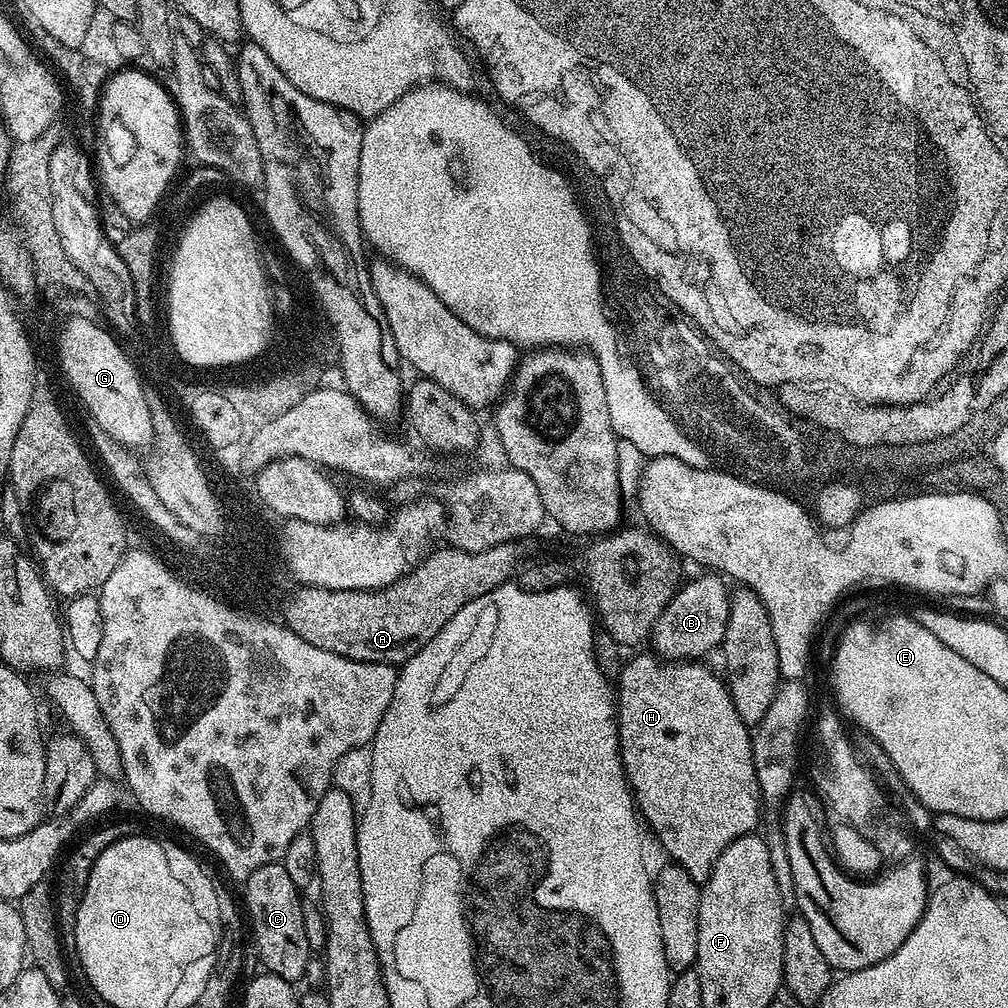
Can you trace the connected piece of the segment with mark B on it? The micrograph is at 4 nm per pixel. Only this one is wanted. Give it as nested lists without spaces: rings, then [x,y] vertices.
[[[704,575],[708,576],[700,576],[689,584],[687,581],[664,607],[664,613],[661,614],[664,619],[664,652],[659,656],[661,660],[696,662],[704,658],[707,652],[715,648],[717,651],[723,645],[730,614],[730,588],[719,575]]]

